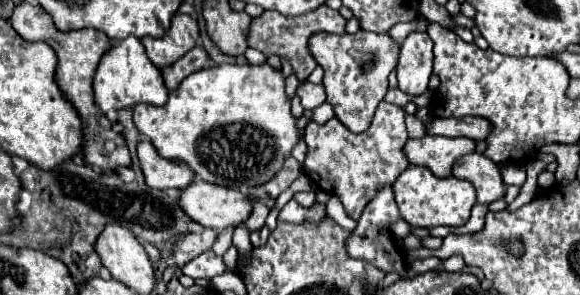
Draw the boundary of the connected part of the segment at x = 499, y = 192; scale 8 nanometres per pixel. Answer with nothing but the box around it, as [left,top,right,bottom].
[451,152,507,204]

